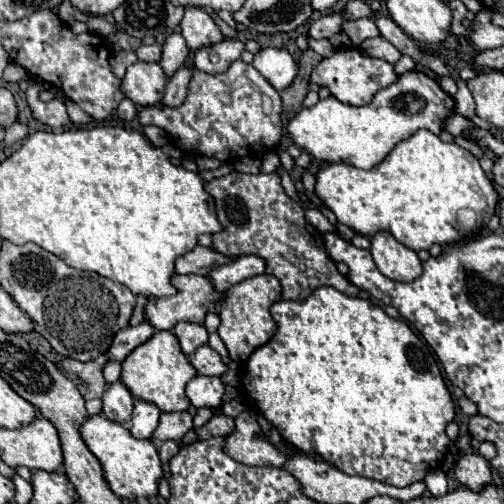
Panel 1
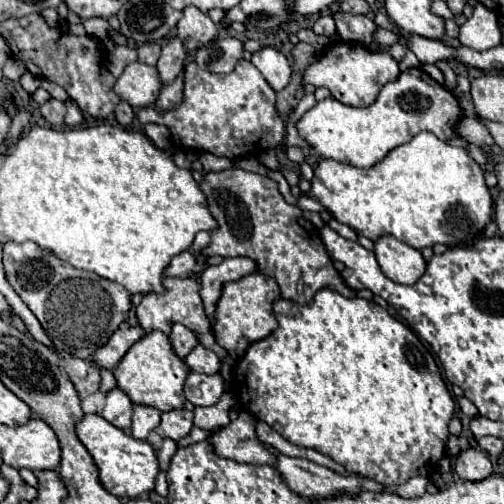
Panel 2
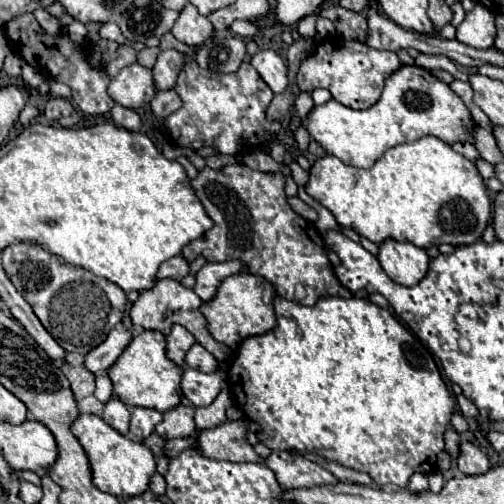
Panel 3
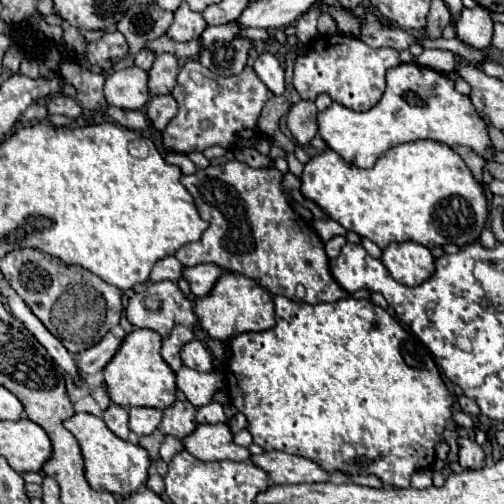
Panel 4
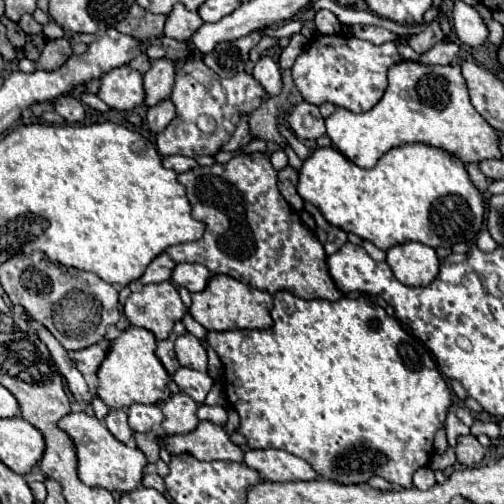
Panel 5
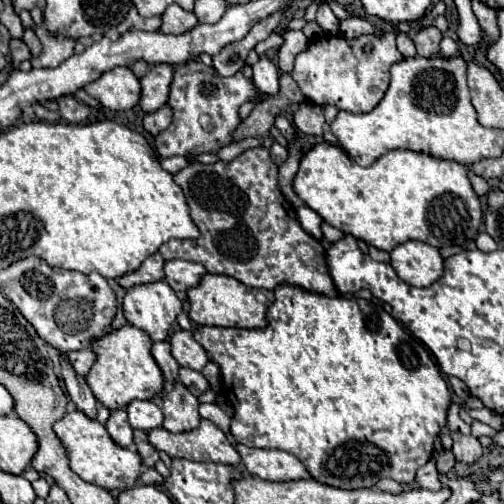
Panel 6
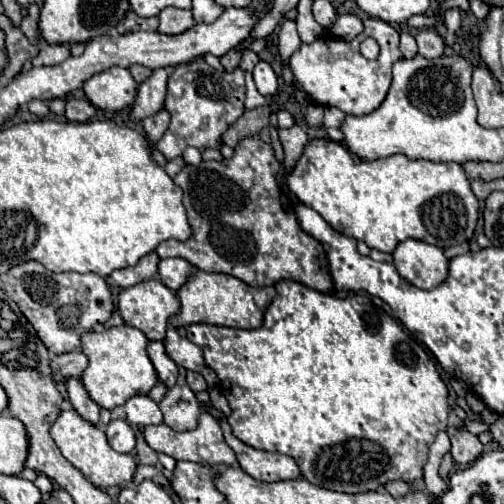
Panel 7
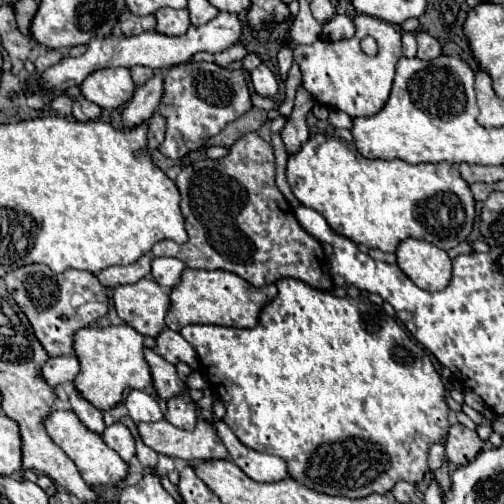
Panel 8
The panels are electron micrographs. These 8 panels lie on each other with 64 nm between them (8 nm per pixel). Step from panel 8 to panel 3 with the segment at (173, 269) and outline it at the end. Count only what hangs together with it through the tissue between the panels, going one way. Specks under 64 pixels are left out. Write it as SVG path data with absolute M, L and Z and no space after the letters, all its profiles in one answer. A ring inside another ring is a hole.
M206 262L198 274L196 274L196 282L194 282L194 292L204 300L208 302L214 294L216 294L216 288L218 284L226 278L226 276L232 276L232 274L238 274L242 272L242 262L218 262L218 264L210 264Z

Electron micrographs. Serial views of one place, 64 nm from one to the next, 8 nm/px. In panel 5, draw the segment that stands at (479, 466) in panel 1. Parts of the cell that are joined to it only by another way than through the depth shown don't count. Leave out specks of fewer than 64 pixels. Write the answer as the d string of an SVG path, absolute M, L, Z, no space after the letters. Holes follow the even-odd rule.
M468 434L468 436L458 436L458 444L456 444L456 458L460 464L464 466L478 466L480 460L484 458L484 448L480 446L480 442Z

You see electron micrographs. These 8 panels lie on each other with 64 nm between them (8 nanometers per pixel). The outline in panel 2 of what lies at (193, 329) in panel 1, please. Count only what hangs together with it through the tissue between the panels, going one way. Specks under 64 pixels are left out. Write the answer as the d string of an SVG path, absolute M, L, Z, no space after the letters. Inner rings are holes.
M174 324L172 334L170 334L170 344L172 344L176 356L184 360L188 356L188 352L198 344L198 340L184 324Z

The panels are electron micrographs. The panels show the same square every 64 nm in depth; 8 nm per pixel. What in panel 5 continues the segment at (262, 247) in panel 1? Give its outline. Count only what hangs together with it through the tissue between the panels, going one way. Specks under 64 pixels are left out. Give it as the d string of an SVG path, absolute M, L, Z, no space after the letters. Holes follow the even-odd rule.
M264 152L236 156L228 164L196 166L178 174L178 182L186 188L192 216L206 228L200 240L170 246L166 254L174 262L204 264L212 274L228 274L270 294L290 290L302 298L340 300L342 292L328 272L324 246L282 198L276 176L278 172Z

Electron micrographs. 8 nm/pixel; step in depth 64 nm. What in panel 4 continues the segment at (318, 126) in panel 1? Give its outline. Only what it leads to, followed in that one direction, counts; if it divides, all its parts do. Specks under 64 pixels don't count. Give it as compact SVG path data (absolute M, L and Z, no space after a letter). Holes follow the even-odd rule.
M398 64L388 70L386 84L380 102L366 112L354 112L334 102L318 114L318 134L348 164L372 168L386 150L414 140L442 142L450 148L468 146L484 160L494 158L496 148L488 138L488 124L476 112L470 98L456 90L456 78L418 64Z

